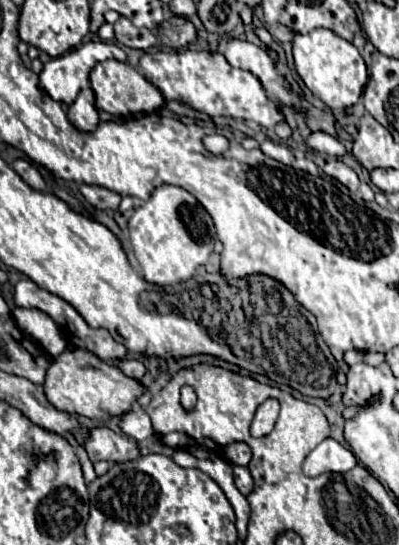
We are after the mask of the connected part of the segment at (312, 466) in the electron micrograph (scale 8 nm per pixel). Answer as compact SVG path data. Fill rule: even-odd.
M325 439L321 445L317 445L305 459L303 471L309 477L317 477L325 471L333 473L347 473L357 465L357 459L351 449L341 445L339 441Z

